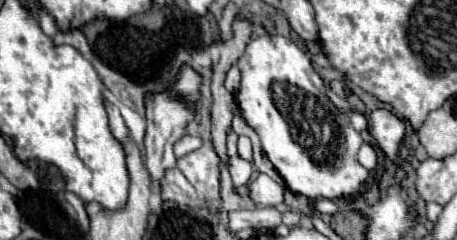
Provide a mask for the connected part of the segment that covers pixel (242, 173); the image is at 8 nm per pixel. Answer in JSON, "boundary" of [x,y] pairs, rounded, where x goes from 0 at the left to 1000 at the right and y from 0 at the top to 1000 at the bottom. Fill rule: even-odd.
{"boundary":[[[510,654],[501,671],[501,713],[505,713],[505,746],[510,746],[510,771],[523,779],[523,771],[540,771],[549,721],[554,721],[554,688],[532,671],[527,654]]]}

